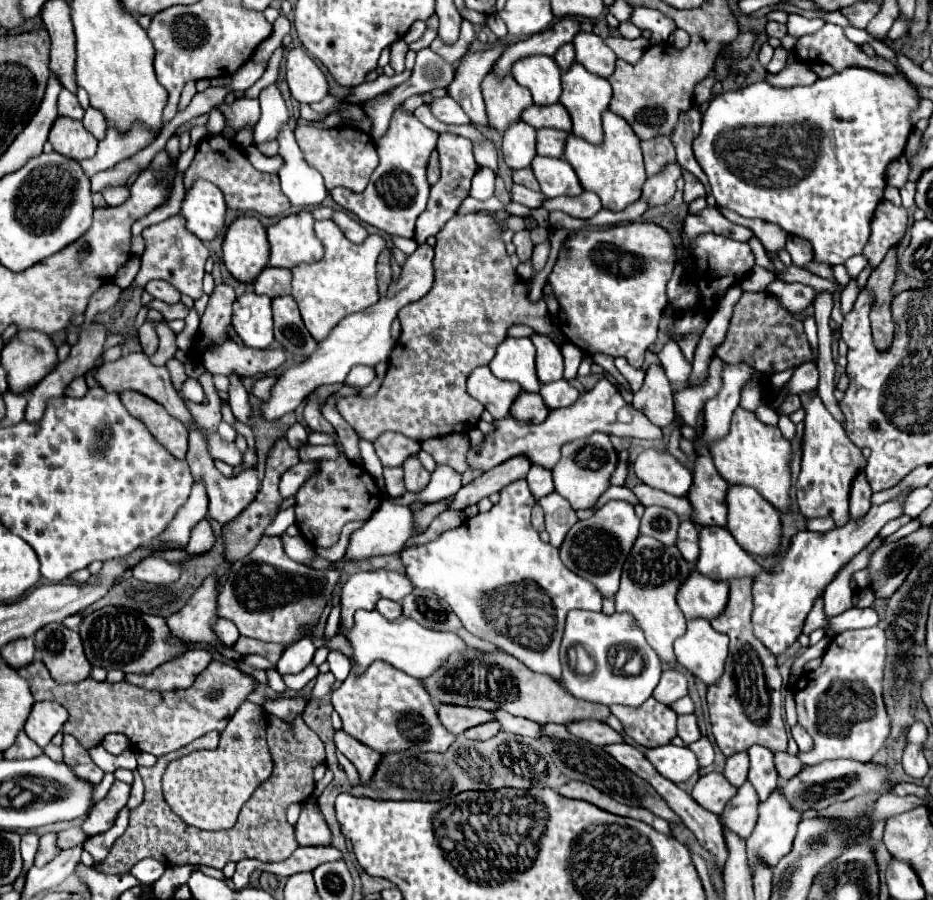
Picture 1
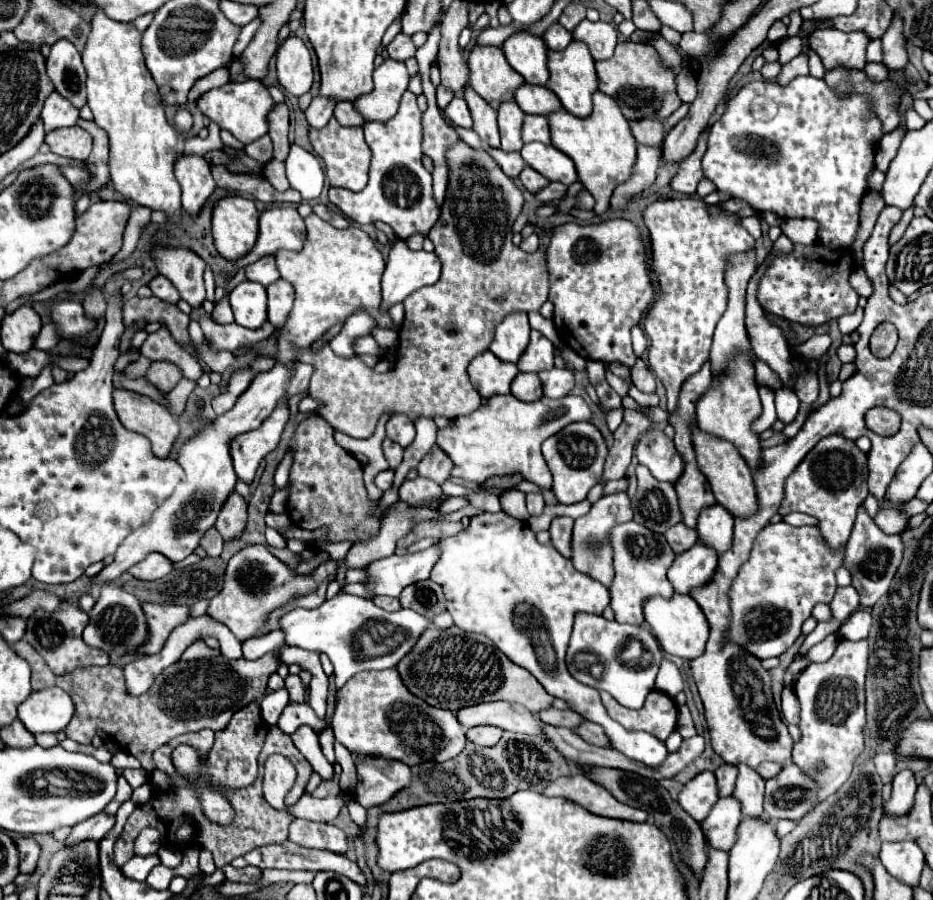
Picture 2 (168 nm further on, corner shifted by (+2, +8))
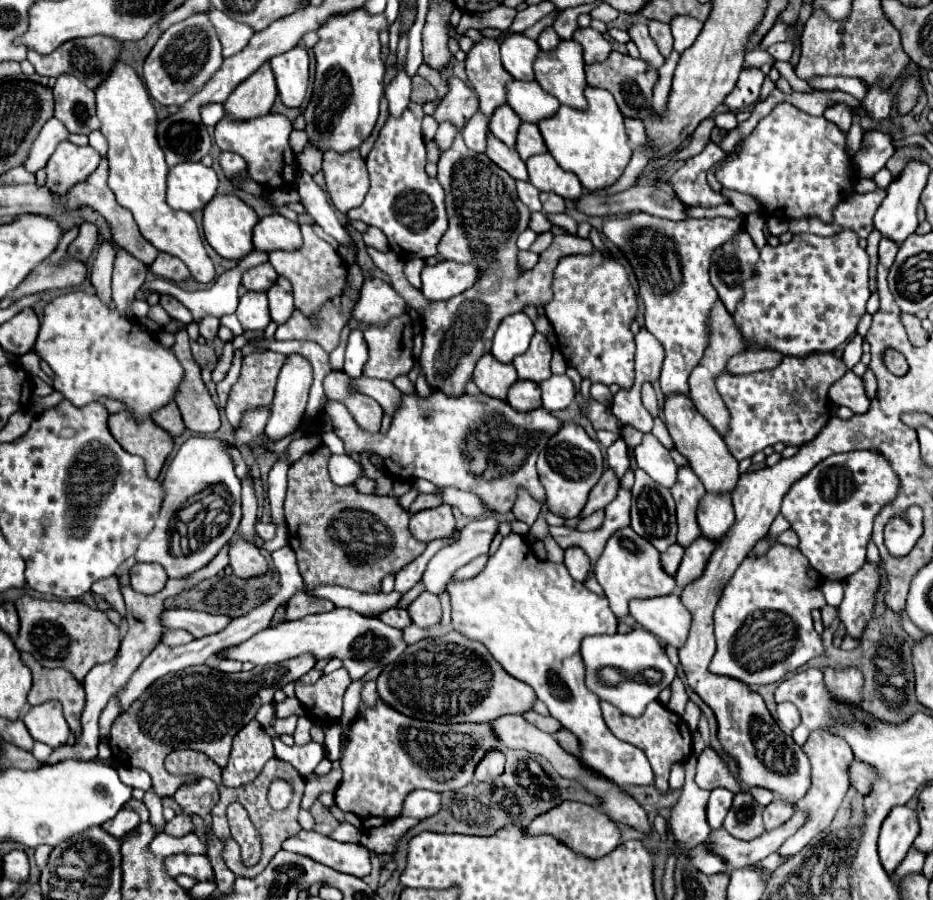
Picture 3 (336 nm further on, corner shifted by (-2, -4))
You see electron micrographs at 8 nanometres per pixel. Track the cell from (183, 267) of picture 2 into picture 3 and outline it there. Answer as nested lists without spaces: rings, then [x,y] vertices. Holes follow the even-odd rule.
[[[205,316],[203,320],[199,320],[199,330],[201,330],[201,336],[211,340],[217,336],[217,328],[219,328],[219,320],[215,316]]]

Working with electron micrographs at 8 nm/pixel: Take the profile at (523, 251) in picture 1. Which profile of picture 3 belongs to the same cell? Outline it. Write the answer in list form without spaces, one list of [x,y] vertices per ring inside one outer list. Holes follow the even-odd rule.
[[[541,232],[541,234],[535,238],[535,242],[531,244],[531,248],[529,248],[529,250],[533,250],[533,252],[541,254],[541,252],[551,244],[551,240],[553,240],[553,234],[551,234],[551,232]]]

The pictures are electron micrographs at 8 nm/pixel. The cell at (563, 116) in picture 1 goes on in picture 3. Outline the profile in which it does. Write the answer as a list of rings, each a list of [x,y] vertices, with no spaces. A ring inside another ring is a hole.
[[[513,80],[507,84],[507,104],[517,112],[523,122],[541,122],[559,110],[559,100],[547,94],[537,82]]]

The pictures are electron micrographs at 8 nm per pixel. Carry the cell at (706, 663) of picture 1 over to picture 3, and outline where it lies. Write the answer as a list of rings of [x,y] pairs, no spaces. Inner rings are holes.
[[[677,594],[649,598],[649,600],[631,600],[631,616],[661,642],[675,646],[677,650],[687,644],[691,630],[691,612],[683,608],[683,602]]]

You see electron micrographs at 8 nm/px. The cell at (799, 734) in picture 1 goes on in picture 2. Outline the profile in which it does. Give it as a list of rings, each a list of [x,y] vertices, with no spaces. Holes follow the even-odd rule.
[[[791,688],[781,692],[781,714],[787,724],[799,724],[799,700]]]

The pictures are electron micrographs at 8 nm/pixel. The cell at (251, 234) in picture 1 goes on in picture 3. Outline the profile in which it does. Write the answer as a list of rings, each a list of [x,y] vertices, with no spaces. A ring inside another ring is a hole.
[[[217,194],[203,208],[203,232],[213,250],[227,260],[241,260],[253,252],[253,228],[259,222],[253,208],[249,208],[237,196],[221,196]]]

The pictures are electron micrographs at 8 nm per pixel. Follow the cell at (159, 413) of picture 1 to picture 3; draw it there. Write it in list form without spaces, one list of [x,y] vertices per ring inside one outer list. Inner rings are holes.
[[[127,410],[109,416],[109,430],[129,454],[137,454],[145,460],[151,478],[161,474],[167,456],[173,452],[173,436],[167,430],[159,428],[153,420],[135,424]]]

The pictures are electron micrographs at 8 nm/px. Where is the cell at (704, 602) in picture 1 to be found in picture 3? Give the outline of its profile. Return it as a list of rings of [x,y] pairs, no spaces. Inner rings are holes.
[[[699,536],[699,540],[695,540],[685,550],[681,566],[679,566],[677,574],[675,574],[677,592],[681,592],[687,584],[691,584],[699,576],[703,576],[703,566],[707,566],[707,560],[709,560],[709,556],[711,556],[713,550],[715,550],[715,544],[711,544],[711,540],[707,540],[703,536]]]

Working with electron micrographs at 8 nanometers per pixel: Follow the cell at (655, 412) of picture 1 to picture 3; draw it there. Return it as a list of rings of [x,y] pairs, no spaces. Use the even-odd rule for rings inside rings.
[[[607,468],[607,470],[603,472],[601,480],[599,480],[599,482],[595,484],[595,488],[591,490],[589,500],[587,500],[587,504],[585,504],[583,512],[581,512],[581,516],[585,518],[585,516],[593,514],[595,510],[605,508],[611,500],[615,500],[615,492],[619,492],[619,488],[621,488],[621,482],[619,482],[615,470]]]

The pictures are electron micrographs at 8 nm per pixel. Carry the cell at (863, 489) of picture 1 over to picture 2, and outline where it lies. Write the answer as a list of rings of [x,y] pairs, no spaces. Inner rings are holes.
[[[859,508],[859,516],[855,522],[855,528],[851,532],[851,538],[847,542],[847,552],[843,558],[843,566],[849,570],[851,574],[851,586],[857,590],[859,594],[859,604],[863,608],[871,608],[881,596],[883,592],[887,592],[899,564],[901,564],[901,556],[903,556],[903,544],[899,536],[887,536],[883,534],[877,524],[873,522],[871,516],[867,516],[865,508]]]

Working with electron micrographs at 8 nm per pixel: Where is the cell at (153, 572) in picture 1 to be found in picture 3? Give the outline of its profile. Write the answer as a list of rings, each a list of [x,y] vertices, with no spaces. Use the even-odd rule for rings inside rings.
[[[135,564],[131,568],[131,588],[141,594],[157,594],[165,588],[167,572],[161,564]]]

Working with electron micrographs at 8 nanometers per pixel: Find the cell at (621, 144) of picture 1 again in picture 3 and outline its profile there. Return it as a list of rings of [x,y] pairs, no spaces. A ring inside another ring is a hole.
[[[591,86],[585,94],[589,102],[585,112],[561,106],[557,116],[541,120],[537,126],[543,134],[549,154],[561,164],[561,168],[575,172],[587,190],[599,190],[617,182],[617,178],[627,168],[633,150],[629,146],[623,116],[615,104],[615,98],[607,90]]]

